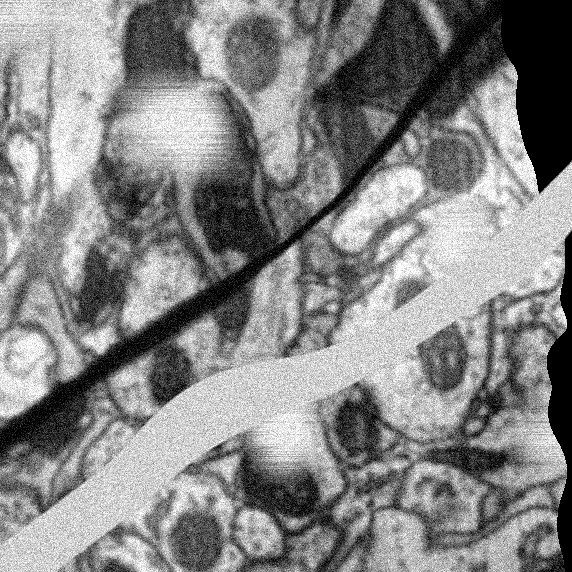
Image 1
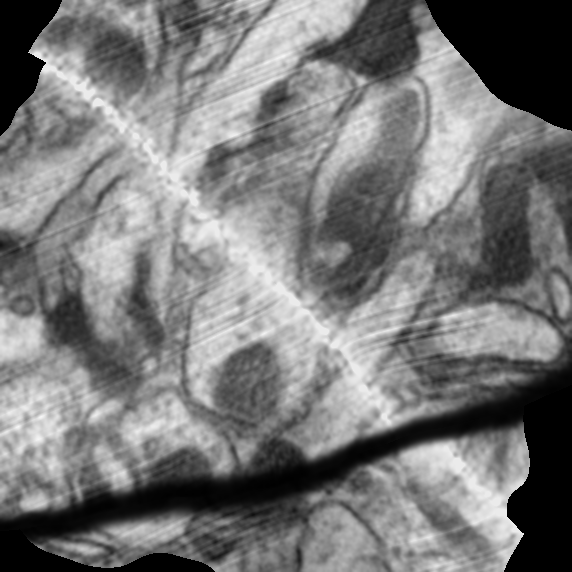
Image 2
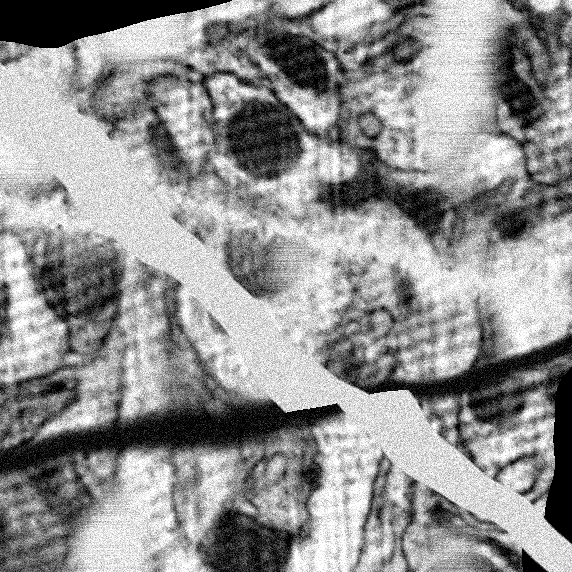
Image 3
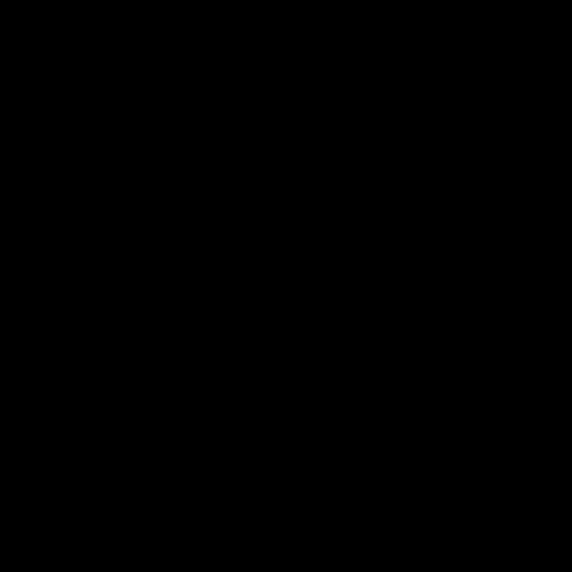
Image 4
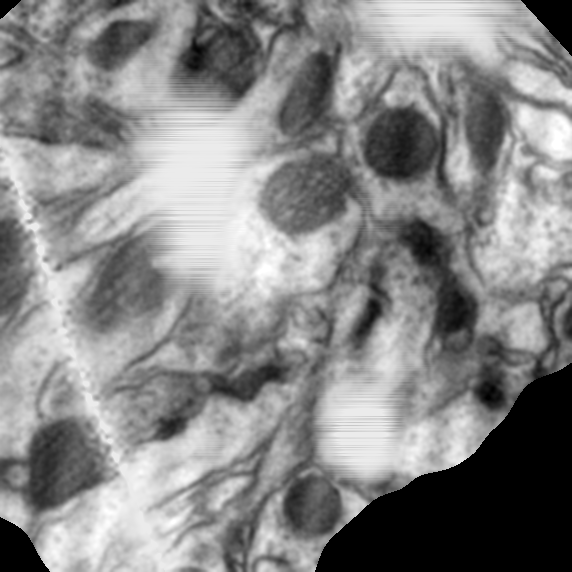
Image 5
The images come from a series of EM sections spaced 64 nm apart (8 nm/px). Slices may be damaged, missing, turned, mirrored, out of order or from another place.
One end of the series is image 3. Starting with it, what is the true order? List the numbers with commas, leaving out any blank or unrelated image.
3, 5, 2, 1

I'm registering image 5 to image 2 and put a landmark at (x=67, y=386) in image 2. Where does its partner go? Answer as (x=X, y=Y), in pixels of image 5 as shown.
(x=474, y=261)

